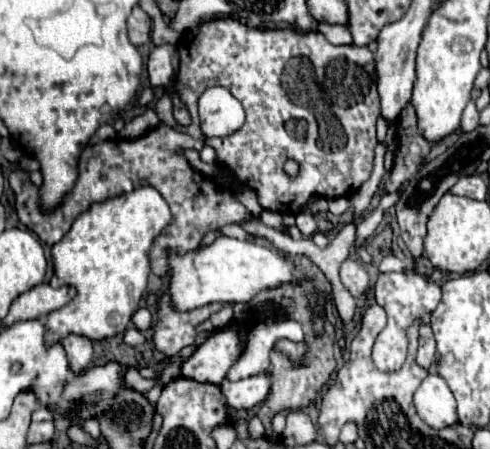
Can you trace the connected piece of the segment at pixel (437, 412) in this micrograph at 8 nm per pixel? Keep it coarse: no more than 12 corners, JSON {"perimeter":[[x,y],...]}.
{"perimeter":[[439,374],[415,392],[417,414],[435,430],[457,422],[455,398]]}

